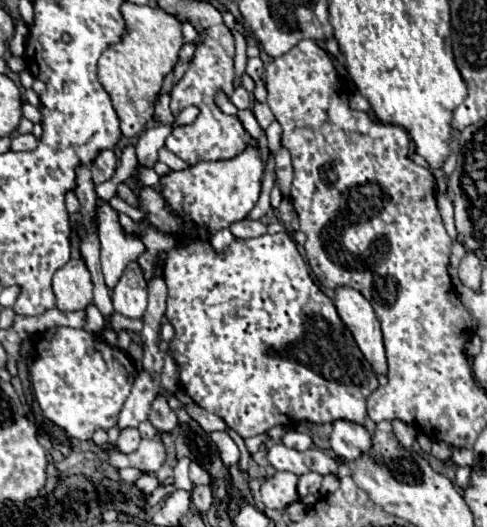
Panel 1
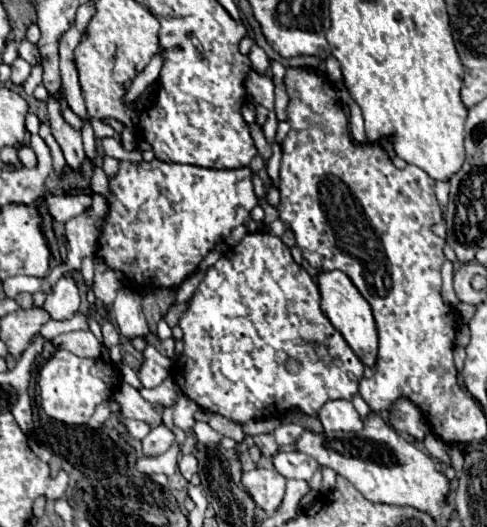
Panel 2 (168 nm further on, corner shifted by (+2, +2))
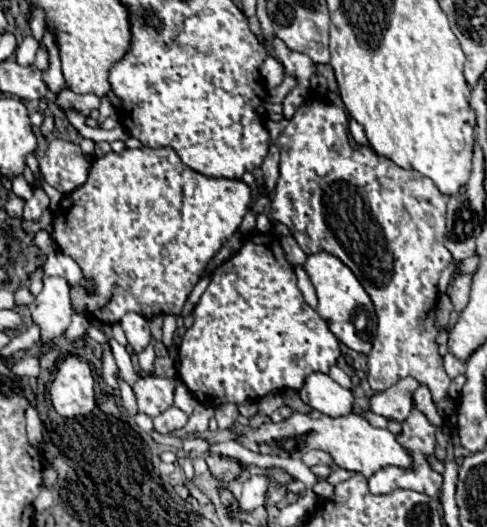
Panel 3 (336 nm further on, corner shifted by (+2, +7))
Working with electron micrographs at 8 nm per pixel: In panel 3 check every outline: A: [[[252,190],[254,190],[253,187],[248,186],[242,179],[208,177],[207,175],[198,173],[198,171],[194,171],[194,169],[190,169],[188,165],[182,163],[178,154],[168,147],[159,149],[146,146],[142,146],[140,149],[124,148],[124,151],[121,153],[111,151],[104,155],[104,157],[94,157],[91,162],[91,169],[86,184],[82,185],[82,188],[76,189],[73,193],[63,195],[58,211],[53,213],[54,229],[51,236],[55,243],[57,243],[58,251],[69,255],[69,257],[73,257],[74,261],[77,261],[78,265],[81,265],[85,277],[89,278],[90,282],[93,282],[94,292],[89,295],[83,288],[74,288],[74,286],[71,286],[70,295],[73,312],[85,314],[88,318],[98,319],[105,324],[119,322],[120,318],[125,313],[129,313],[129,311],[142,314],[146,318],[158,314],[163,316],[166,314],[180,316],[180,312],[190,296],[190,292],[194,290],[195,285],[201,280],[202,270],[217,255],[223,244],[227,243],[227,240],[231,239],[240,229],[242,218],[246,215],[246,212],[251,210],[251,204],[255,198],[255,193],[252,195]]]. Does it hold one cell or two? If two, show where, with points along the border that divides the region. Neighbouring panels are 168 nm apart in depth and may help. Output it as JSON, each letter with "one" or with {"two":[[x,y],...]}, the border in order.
{"A":"one"}

